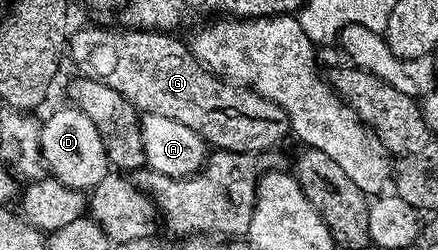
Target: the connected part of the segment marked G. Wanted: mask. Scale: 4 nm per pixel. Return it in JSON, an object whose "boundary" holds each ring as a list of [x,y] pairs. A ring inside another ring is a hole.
{"boundary":[[[81,29],[78,33],[76,30],[69,51],[76,56],[80,76],[106,82],[142,114],[167,115],[167,119],[191,127],[214,150],[259,154],[276,150],[280,141],[290,136],[289,117],[280,105],[208,73],[189,52],[186,42],[173,37],[165,31],[104,33],[101,29]]]}

